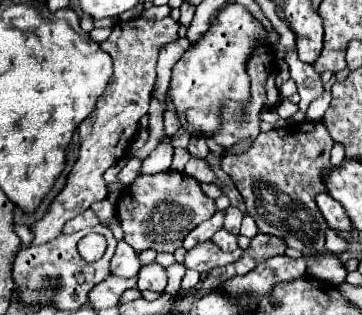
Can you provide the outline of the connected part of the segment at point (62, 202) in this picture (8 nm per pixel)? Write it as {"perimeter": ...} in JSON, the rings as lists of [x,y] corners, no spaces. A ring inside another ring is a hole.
{"perimeter":[[[137,17],[127,23],[119,21],[113,27],[111,37],[101,43],[101,49],[109,53],[113,59],[111,81],[105,93],[101,95],[95,113],[89,115],[79,125],[79,139],[81,139],[79,159],[67,177],[67,185],[55,197],[45,217],[31,227],[35,235],[33,245],[47,243],[49,239],[61,235],[61,229],[69,219],[87,211],[95,201],[101,201],[107,197],[107,185],[103,181],[103,173],[129,153],[133,135],[139,129],[139,119],[149,109],[149,101],[155,87],[155,77],[157,77],[155,75],[157,55],[163,45],[173,43],[177,39],[179,39],[179,23],[173,21],[171,17],[165,17],[161,21],[149,21],[145,17]]]}

